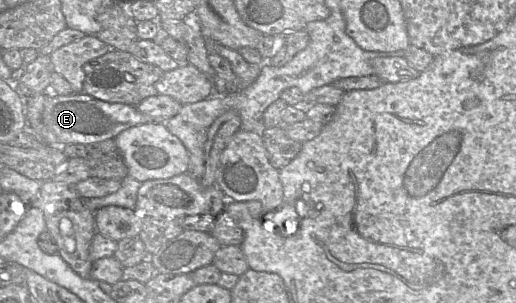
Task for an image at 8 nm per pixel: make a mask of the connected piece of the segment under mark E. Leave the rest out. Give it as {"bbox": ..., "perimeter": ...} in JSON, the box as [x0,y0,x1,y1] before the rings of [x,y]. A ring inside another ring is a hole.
{"bbox":[41,93,154,147],"perimeter":[[[85,93],[66,96],[49,94],[42,115],[41,140],[50,146],[63,147],[68,144],[89,145],[107,139],[115,139],[122,131],[145,123],[154,122],[141,113],[136,106],[108,103]]]}

